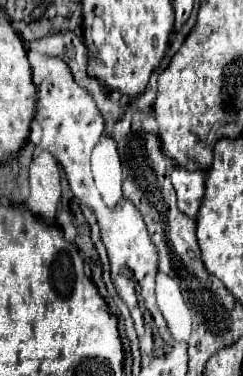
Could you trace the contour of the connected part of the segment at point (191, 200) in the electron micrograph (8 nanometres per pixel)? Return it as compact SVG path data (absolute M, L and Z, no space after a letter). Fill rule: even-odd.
M176 167L170 175L172 187L176 189L178 197L178 209L190 217L196 219L202 197L204 197L204 173L202 171L186 171L182 167Z

